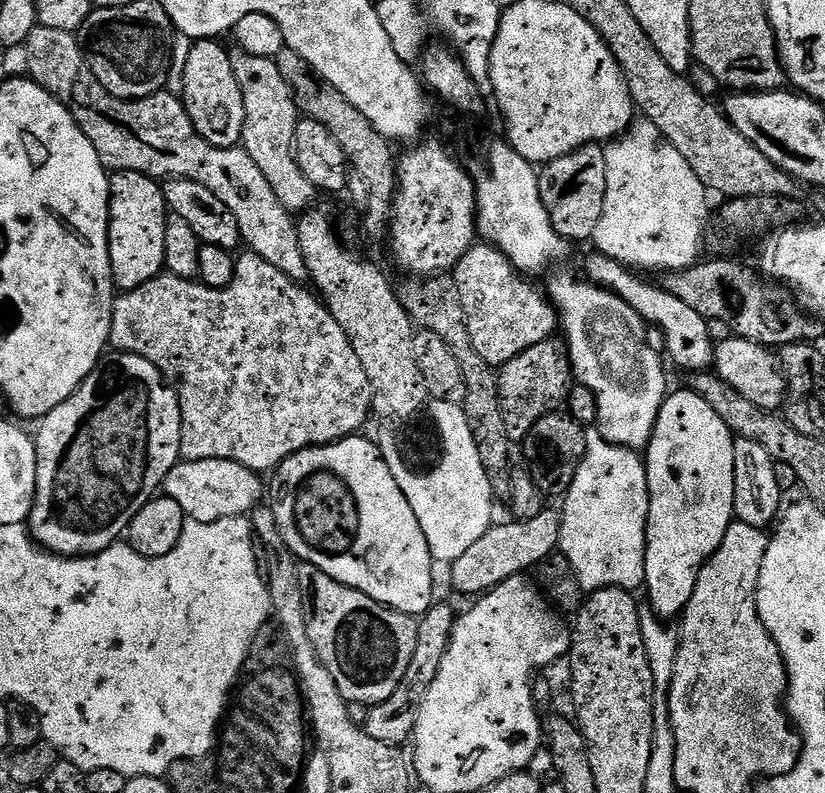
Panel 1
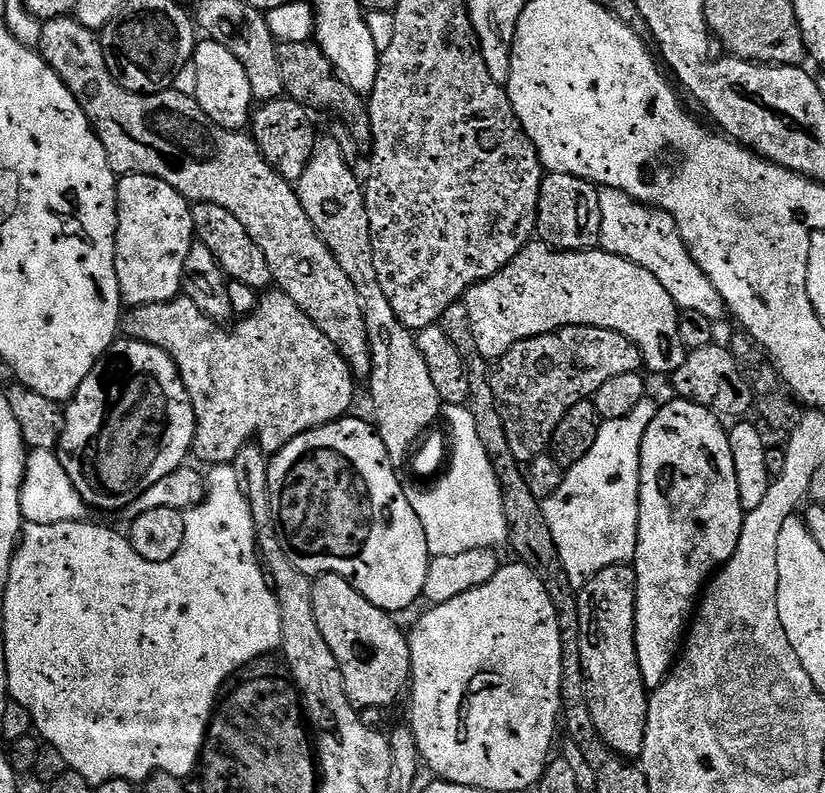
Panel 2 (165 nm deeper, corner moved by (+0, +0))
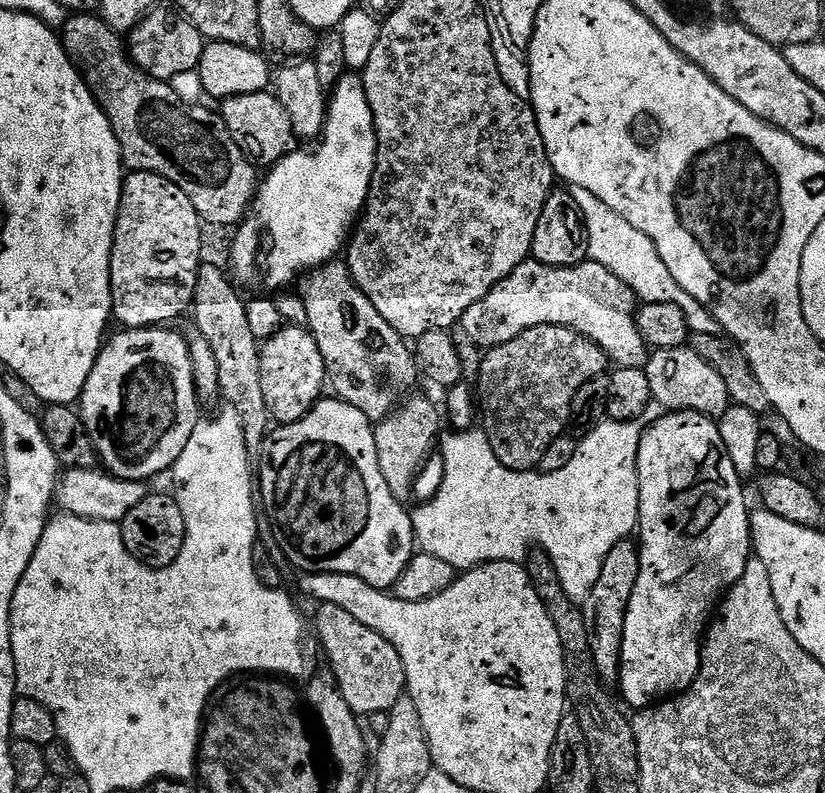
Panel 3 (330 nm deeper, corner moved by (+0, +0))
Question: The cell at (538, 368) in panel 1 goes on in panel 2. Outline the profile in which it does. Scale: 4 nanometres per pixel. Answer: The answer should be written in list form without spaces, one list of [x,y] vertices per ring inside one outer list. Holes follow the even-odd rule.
[[[570,326],[526,338],[513,346],[505,356],[495,361],[492,376],[487,377],[492,387],[492,403],[502,418],[510,454],[521,465],[545,455],[552,443],[558,422],[578,402],[591,398],[610,378],[618,374],[640,372],[640,351],[622,334],[602,330],[598,326]]]

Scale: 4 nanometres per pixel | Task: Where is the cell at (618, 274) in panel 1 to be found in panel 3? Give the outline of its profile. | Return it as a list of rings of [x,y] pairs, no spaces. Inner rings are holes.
[[[529,258],[502,282],[498,282],[498,286],[494,286],[494,290],[490,290],[486,298],[474,302],[474,306],[464,312],[462,327],[466,334],[470,334],[470,338],[474,338],[476,347],[481,350],[502,346],[502,342],[510,342],[510,338],[518,338],[518,334],[534,326],[572,328],[597,344],[616,368],[643,368],[648,363],[650,349],[636,325],[637,311],[636,293],[630,290],[630,286],[626,286],[626,282],[610,274],[606,266],[585,262],[575,264],[573,268],[555,268]]]

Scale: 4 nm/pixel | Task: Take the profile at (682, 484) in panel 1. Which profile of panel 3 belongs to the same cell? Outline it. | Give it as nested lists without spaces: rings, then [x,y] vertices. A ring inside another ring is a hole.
[[[668,412],[661,415],[658,422],[645,427],[642,442],[638,446],[640,569],[638,570],[638,583],[634,585],[634,594],[630,594],[630,602],[624,619],[622,654],[620,655],[620,683],[618,685],[618,692],[621,692],[619,692],[619,695],[622,700],[622,695],[624,695],[625,701],[623,700],[623,703],[629,709],[631,709],[630,707],[632,707],[632,710],[650,708],[653,704],[665,698],[671,698],[686,691],[696,680],[696,675],[700,669],[700,649],[710,623],[710,617],[728,589],[736,585],[738,578],[742,578],[748,561],[753,559],[754,556],[750,507],[748,508],[748,500],[744,497],[744,488],[740,484],[743,484],[742,478],[734,470],[734,462],[730,462],[730,454],[726,454],[726,446],[722,442],[719,423],[713,417],[703,416],[697,412]]]

